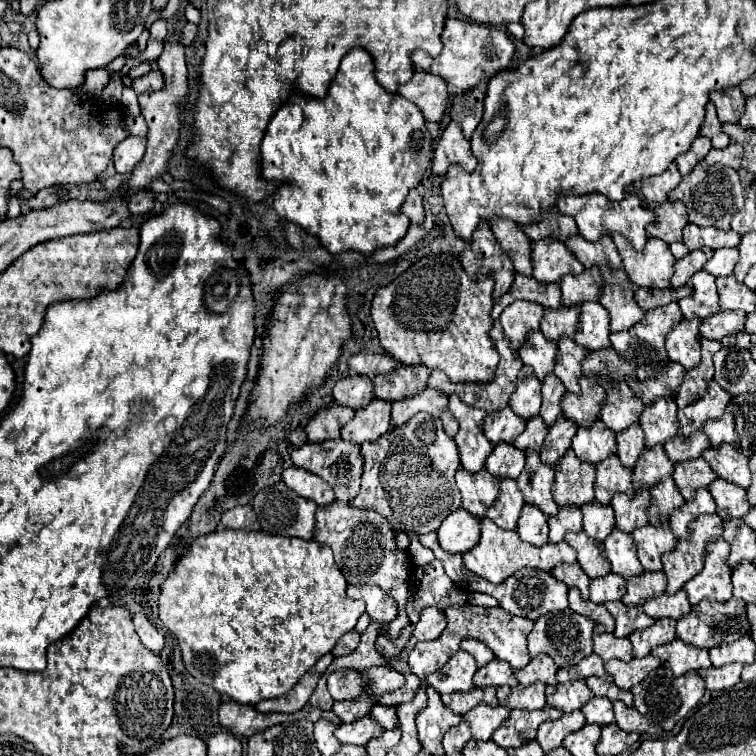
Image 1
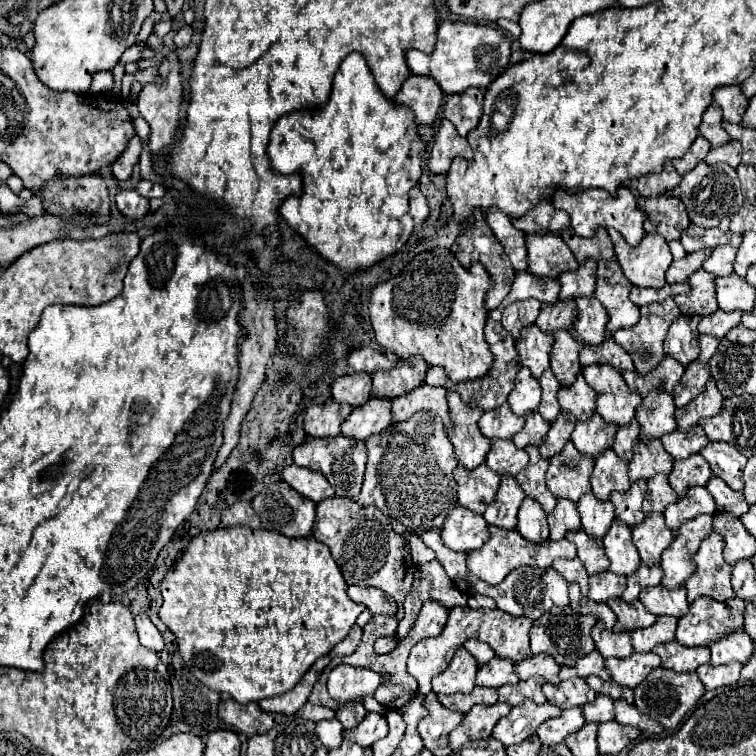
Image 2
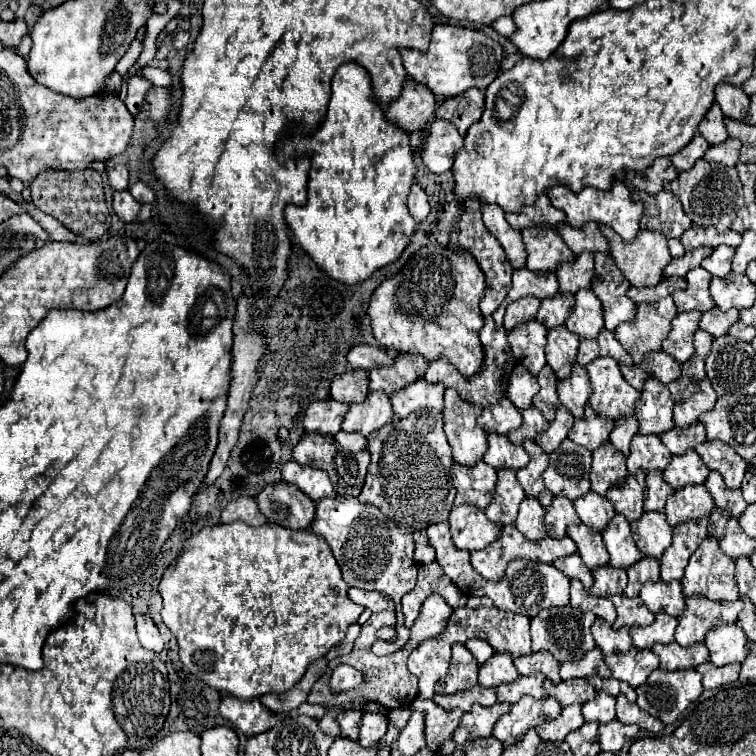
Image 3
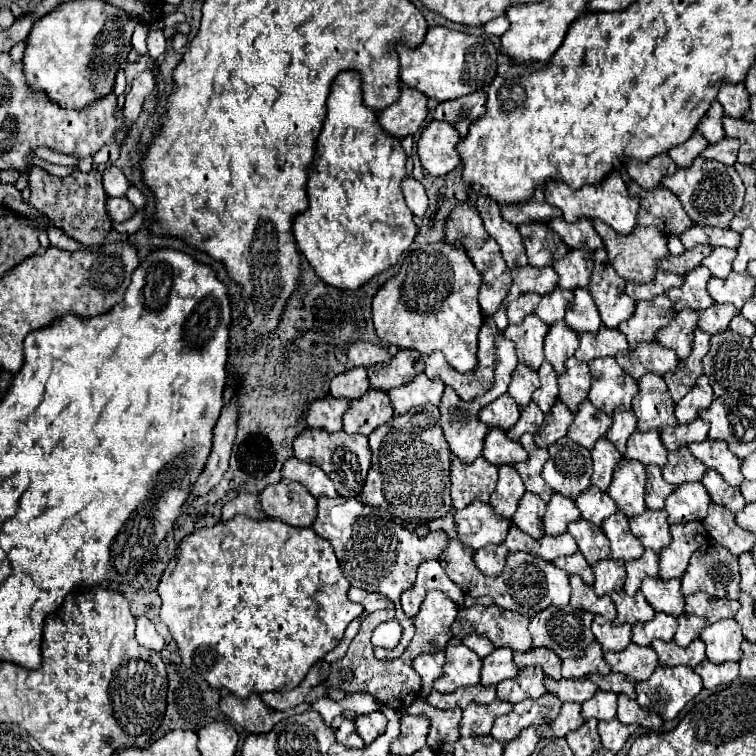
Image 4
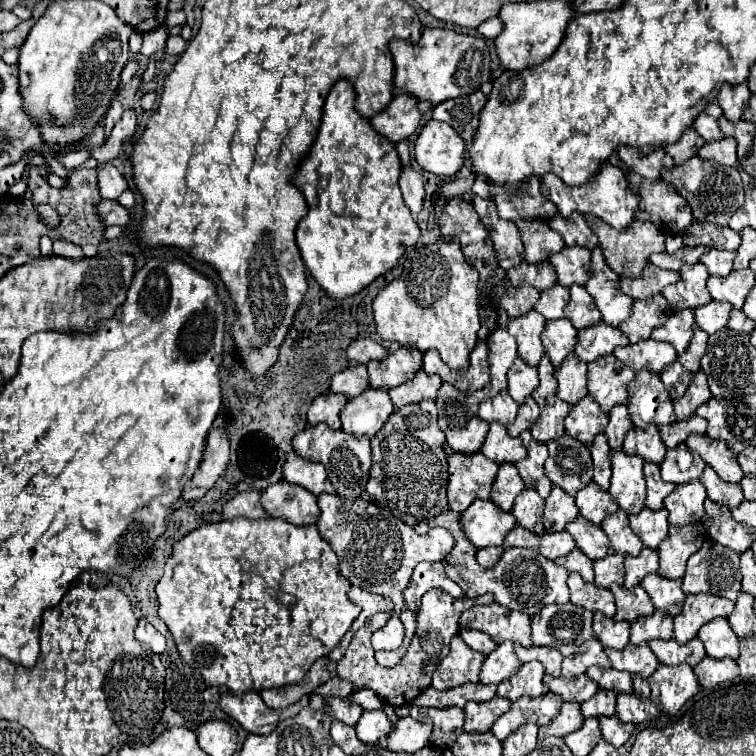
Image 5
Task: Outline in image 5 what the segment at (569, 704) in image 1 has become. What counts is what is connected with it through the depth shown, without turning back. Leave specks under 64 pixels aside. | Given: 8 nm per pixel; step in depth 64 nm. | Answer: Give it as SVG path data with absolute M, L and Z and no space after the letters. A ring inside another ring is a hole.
M546 674L544 684L552 692L562 696L562 700L570 700L570 702L586 702L598 690L598 684L594 680L590 680L586 674L580 674L574 678L564 678L564 676L554 678L554 676Z

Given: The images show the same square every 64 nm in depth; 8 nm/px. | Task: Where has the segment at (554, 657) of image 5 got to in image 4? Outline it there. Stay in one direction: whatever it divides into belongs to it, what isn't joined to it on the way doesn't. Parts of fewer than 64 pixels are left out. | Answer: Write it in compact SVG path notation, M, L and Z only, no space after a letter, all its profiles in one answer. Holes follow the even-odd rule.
M532 648L530 652L514 652L514 660L518 668L528 668L528 666L540 666L546 676L560 680L560 658L556 652L548 648Z

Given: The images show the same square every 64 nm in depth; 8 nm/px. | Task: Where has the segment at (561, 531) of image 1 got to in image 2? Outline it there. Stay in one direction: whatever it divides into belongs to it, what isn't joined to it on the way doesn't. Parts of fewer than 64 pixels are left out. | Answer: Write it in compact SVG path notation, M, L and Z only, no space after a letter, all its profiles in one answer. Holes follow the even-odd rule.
M560 498L556 508L548 514L548 526L552 540L560 540L566 536L568 530L580 528L580 516L576 512L576 504L568 498Z

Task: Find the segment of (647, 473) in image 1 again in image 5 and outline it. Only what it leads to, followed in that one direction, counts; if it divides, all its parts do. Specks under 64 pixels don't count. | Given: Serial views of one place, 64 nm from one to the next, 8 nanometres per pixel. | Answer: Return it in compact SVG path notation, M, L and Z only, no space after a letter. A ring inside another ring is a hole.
M650 424L648 428L630 428L622 448L628 454L638 454L644 460L650 460L656 464L660 464L660 460L664 460L666 456L666 446L654 424Z

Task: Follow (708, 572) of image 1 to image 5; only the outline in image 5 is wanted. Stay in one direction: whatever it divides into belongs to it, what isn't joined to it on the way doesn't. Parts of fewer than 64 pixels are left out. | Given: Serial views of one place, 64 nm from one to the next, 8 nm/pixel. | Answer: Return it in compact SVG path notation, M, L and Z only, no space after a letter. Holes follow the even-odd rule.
M706 540L694 556L690 556L682 590L686 594L708 592L736 602L740 594L740 556L714 540Z

